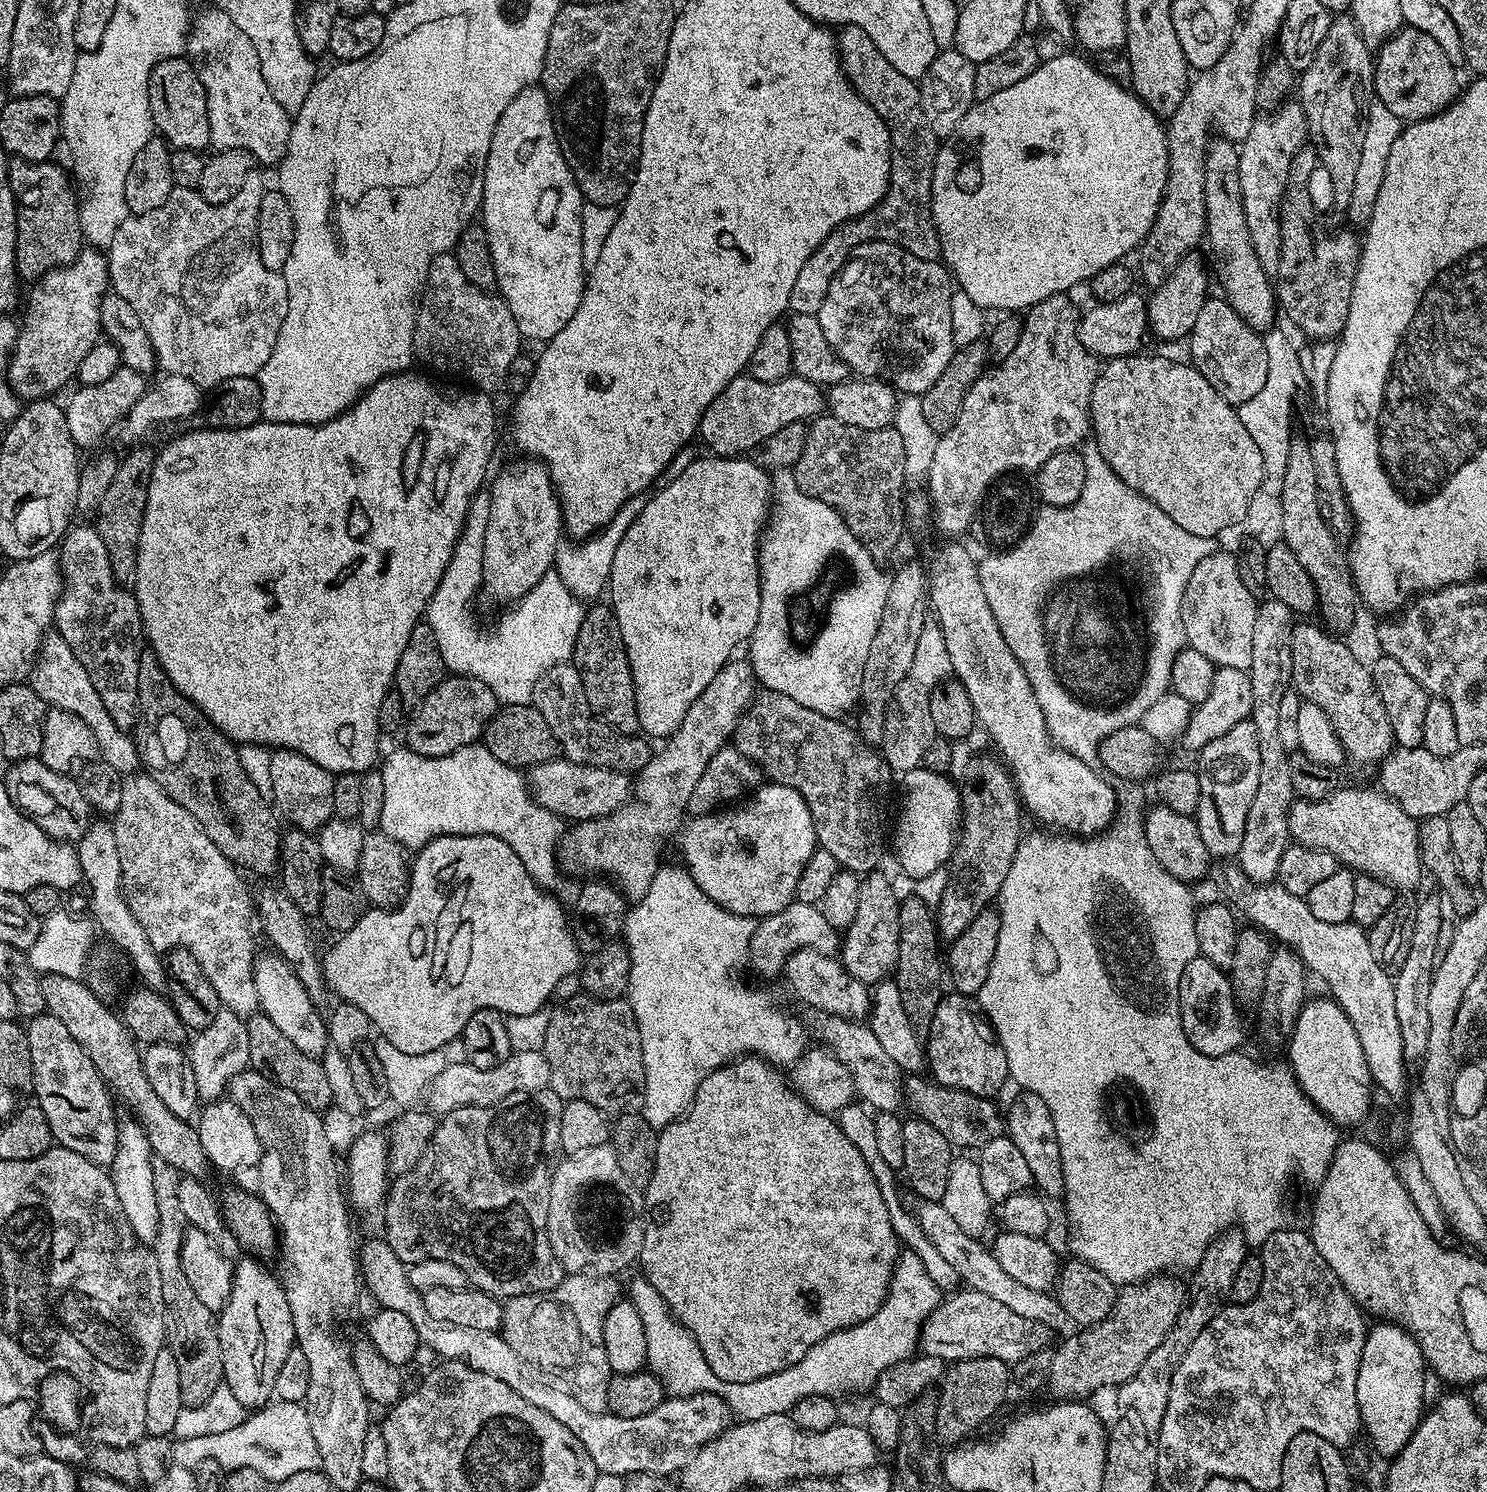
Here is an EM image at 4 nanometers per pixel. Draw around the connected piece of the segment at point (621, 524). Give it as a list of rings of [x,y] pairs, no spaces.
[[[635,496],[623,503],[623,506],[616,511],[607,526],[602,528],[595,536],[581,541],[580,546],[572,540],[562,540],[555,547],[555,562],[553,571],[558,575],[563,585],[570,590],[572,596],[584,602],[597,599],[597,596],[603,589],[607,589],[610,570],[613,569],[615,551],[622,542],[623,535],[630,528],[635,518],[638,518],[644,507],[646,498],[644,496]]]

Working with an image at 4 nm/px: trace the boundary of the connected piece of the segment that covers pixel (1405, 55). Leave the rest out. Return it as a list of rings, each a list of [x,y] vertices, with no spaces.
[[[1405,26],[1379,45],[1374,56],[1371,87],[1376,88],[1375,99],[1384,103],[1401,122],[1415,122],[1437,116],[1456,99],[1456,72],[1446,54],[1442,54],[1442,46],[1430,34]]]

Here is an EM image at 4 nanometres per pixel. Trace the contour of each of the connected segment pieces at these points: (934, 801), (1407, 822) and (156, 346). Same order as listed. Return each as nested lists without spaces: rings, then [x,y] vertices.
[[[923,766],[909,768],[904,776],[904,805],[900,808],[900,821],[896,824],[896,856],[900,859],[900,868],[913,881],[926,878],[941,871],[951,861],[956,850],[956,841],[960,830],[960,789],[951,775],[926,770]]]
[[[1340,786],[1321,800],[1293,799],[1292,808],[1288,811],[1288,835],[1302,846],[1334,854],[1336,861],[1357,874],[1378,878],[1401,893],[1408,892],[1411,888],[1418,887],[1420,879],[1425,879],[1426,876],[1418,846],[1419,823],[1416,817],[1406,814],[1406,810],[1398,806],[1398,802],[1385,796],[1383,791],[1373,788]]]
[[[256,170],[248,175],[246,182],[242,182],[242,190],[238,190],[238,194],[234,194],[234,198],[230,198],[230,202],[225,204],[206,202],[206,198],[202,198],[196,188],[173,187],[170,198],[166,198],[166,202],[162,202],[162,206],[158,206],[158,210],[150,210],[150,214],[142,214],[141,216],[130,214],[124,219],[122,226],[118,226],[118,234],[114,234],[114,242],[106,250],[108,278],[114,292],[130,302],[131,308],[138,314],[138,321],[145,326],[161,373],[190,378],[195,384],[211,390],[216,385],[226,382],[226,378],[256,376],[262,370],[262,366],[266,366],[270,354],[274,354],[274,342],[278,342],[278,330],[282,330],[282,322],[286,322],[288,291],[286,290],[284,273],[266,270],[266,266],[262,266],[262,258],[258,250],[258,238],[256,237],[258,234],[258,210],[262,206],[265,191],[264,180]]]

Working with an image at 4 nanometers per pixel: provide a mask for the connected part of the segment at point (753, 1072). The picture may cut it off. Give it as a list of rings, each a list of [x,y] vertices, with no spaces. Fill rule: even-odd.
[[[745,1054],[707,1076],[702,1086],[698,1086],[698,1094],[688,1113],[659,1129],[654,1174],[642,1192],[648,1223],[638,1261],[639,1267],[644,1267],[641,1268],[642,1275],[654,1286],[654,1290],[658,1290],[658,1294],[662,1294],[677,1322],[694,1334],[706,1362],[710,1362],[710,1370],[731,1384],[754,1382],[770,1374],[778,1374],[778,1370],[786,1370],[786,1366],[802,1362],[806,1350],[822,1342],[822,1338],[838,1330],[853,1328],[870,1318],[878,1306],[882,1306],[892,1281],[892,1271],[902,1256],[902,1243],[891,1225],[878,1182],[874,1174],[870,1174],[870,1166],[866,1166],[866,1158],[862,1158],[854,1142],[842,1134],[839,1123],[829,1113],[810,1107],[795,1092],[785,1073],[783,1076],[780,1072],[783,1071],[767,1060],[755,1054]]]

